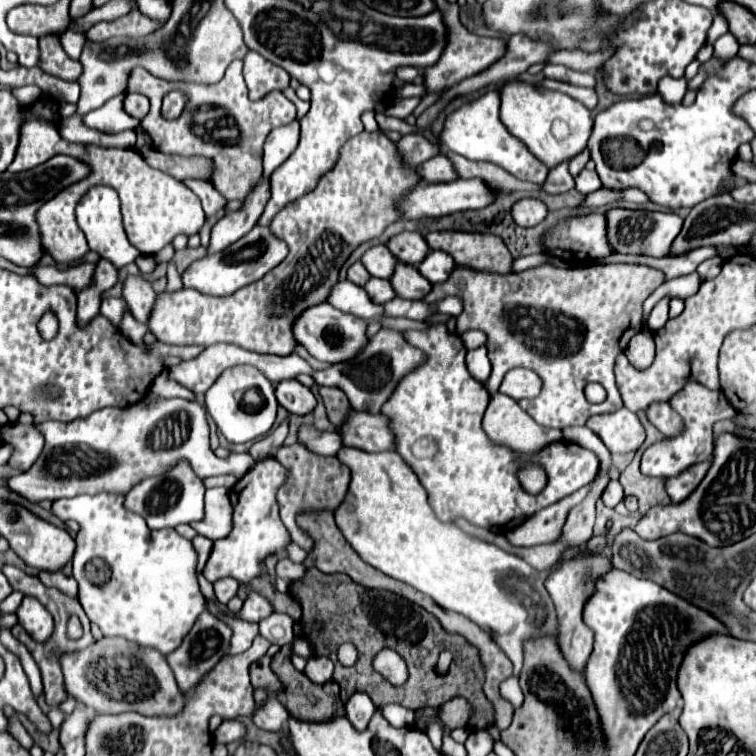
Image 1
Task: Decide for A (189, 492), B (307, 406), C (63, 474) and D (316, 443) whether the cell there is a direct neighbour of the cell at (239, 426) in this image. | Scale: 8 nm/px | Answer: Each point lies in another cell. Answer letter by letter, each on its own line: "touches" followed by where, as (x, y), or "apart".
A: apart
B: touches (275, 395)
C: touches (204, 407)
D: apart

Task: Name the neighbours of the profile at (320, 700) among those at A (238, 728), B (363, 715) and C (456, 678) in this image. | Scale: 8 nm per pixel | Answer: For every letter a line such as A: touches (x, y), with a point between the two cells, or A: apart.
A: apart
B: touches (345, 710)
C: touches (339, 691)

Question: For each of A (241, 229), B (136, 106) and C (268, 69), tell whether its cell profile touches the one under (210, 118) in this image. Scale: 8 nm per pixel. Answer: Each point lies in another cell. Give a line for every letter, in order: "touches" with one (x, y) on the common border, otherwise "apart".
A: touches (252, 188)
B: touches (146, 97)
C: touches (248, 88)

